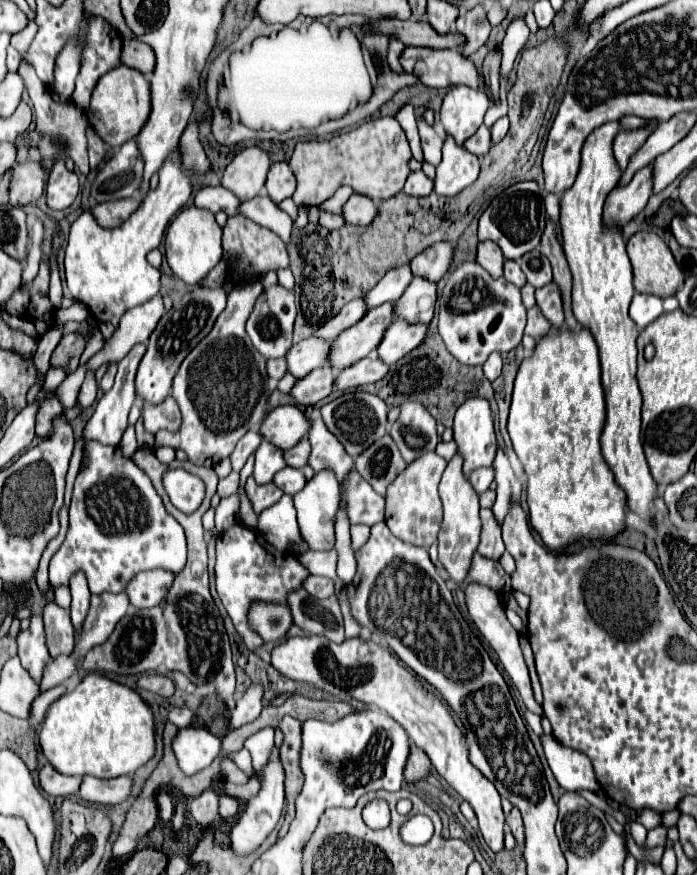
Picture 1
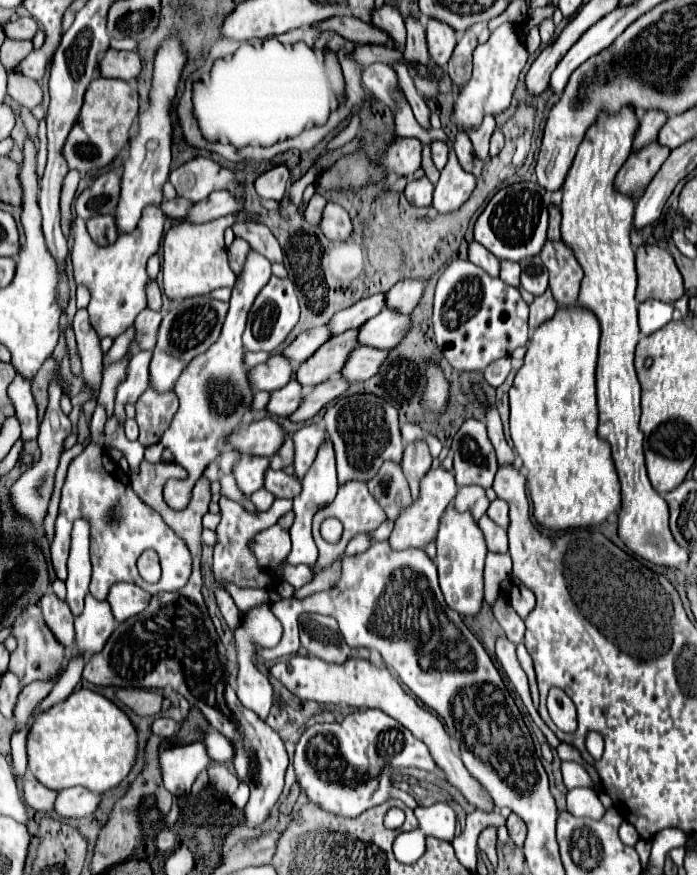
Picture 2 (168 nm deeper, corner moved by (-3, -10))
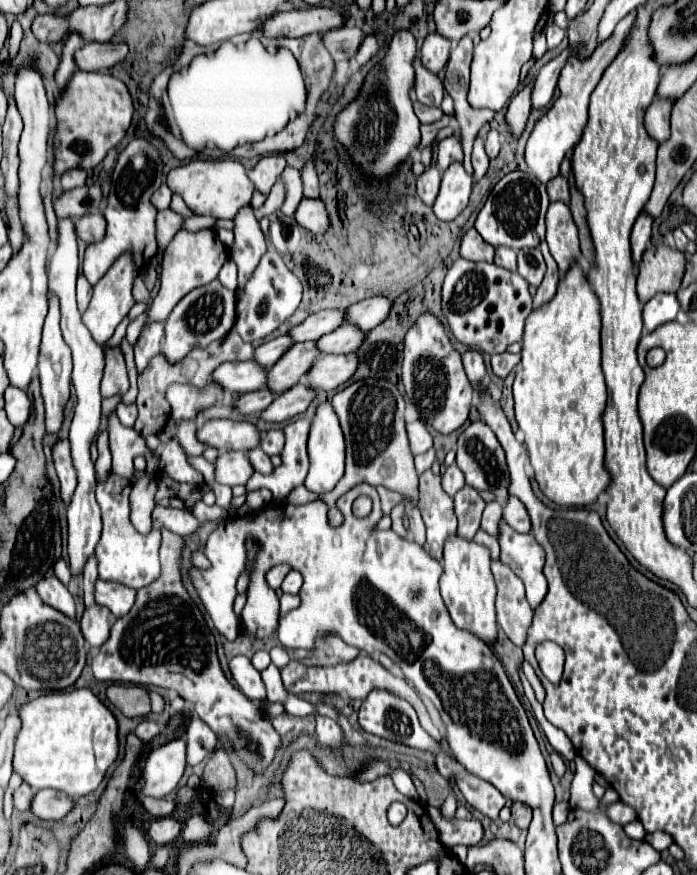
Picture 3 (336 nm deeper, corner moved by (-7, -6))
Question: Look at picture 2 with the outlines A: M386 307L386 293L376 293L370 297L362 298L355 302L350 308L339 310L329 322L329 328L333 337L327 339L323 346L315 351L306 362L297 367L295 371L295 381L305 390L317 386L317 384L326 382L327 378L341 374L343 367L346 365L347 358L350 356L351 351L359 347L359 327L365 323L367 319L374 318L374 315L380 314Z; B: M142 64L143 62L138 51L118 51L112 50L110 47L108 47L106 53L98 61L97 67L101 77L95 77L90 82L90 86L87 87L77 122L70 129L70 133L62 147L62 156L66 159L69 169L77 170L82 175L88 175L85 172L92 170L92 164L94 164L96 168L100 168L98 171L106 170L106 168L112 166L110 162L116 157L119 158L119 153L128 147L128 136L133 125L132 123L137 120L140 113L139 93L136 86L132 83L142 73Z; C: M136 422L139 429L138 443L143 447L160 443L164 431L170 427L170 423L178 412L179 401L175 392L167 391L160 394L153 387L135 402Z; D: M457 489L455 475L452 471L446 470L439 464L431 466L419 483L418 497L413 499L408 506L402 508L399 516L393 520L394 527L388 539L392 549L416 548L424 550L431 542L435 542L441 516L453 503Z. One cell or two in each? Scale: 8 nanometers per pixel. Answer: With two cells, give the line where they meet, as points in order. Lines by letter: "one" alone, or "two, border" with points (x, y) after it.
A: two, border (358, 328), (350, 328), (333, 336)
B: two, border (101, 77), (125, 79), (132, 82)
C: one
D: one

